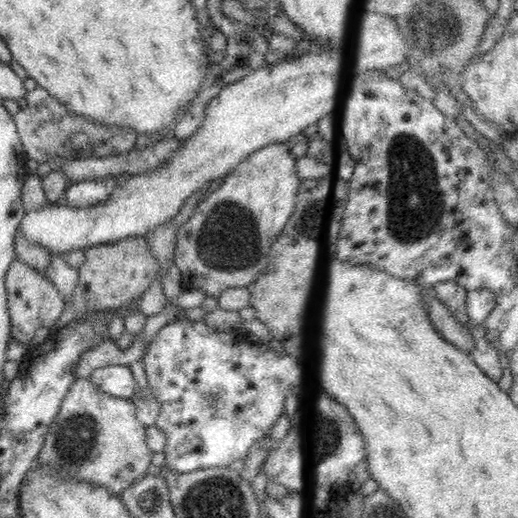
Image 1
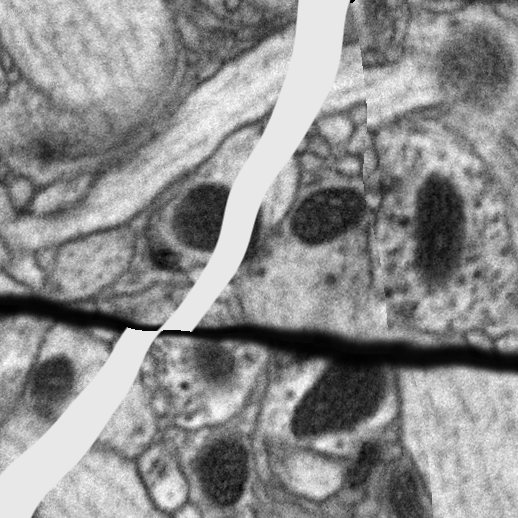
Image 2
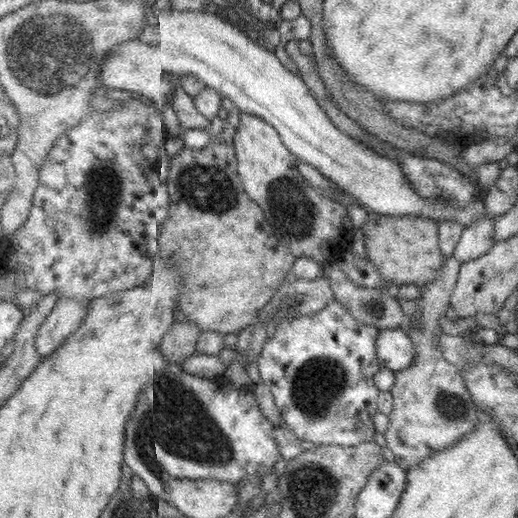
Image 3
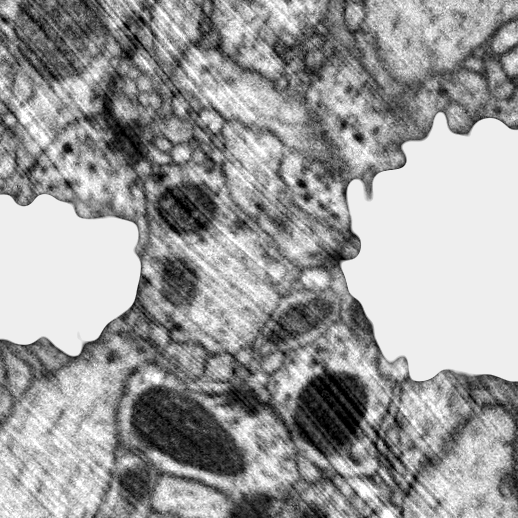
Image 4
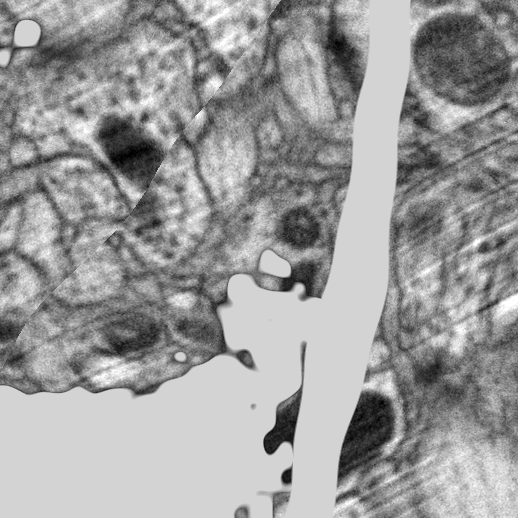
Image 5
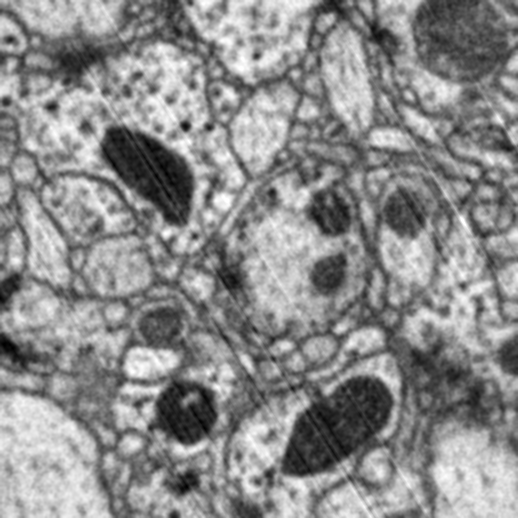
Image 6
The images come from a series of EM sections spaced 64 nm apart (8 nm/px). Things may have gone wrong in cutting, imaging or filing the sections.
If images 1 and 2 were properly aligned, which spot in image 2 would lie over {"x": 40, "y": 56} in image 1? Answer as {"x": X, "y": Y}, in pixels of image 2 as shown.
{"x": 26, "y": 46}

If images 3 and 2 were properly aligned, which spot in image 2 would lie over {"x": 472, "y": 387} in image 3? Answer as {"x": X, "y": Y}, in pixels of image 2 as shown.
{"x": 28, "y": 355}

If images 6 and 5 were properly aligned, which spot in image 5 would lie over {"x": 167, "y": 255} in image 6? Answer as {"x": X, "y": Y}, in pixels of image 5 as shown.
{"x": 142, "y": 271}

